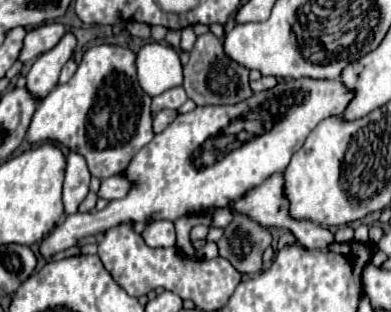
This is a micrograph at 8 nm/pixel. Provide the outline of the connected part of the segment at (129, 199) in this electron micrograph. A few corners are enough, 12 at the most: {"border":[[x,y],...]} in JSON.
{"border":[[280,79],[178,115],[132,157],[134,187],[40,241],[226,207],[288,167],[354,89]]}

